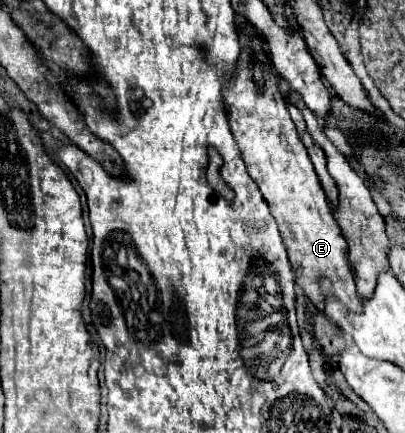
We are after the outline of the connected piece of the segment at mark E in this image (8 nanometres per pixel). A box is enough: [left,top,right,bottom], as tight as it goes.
[225,25,361,313]

